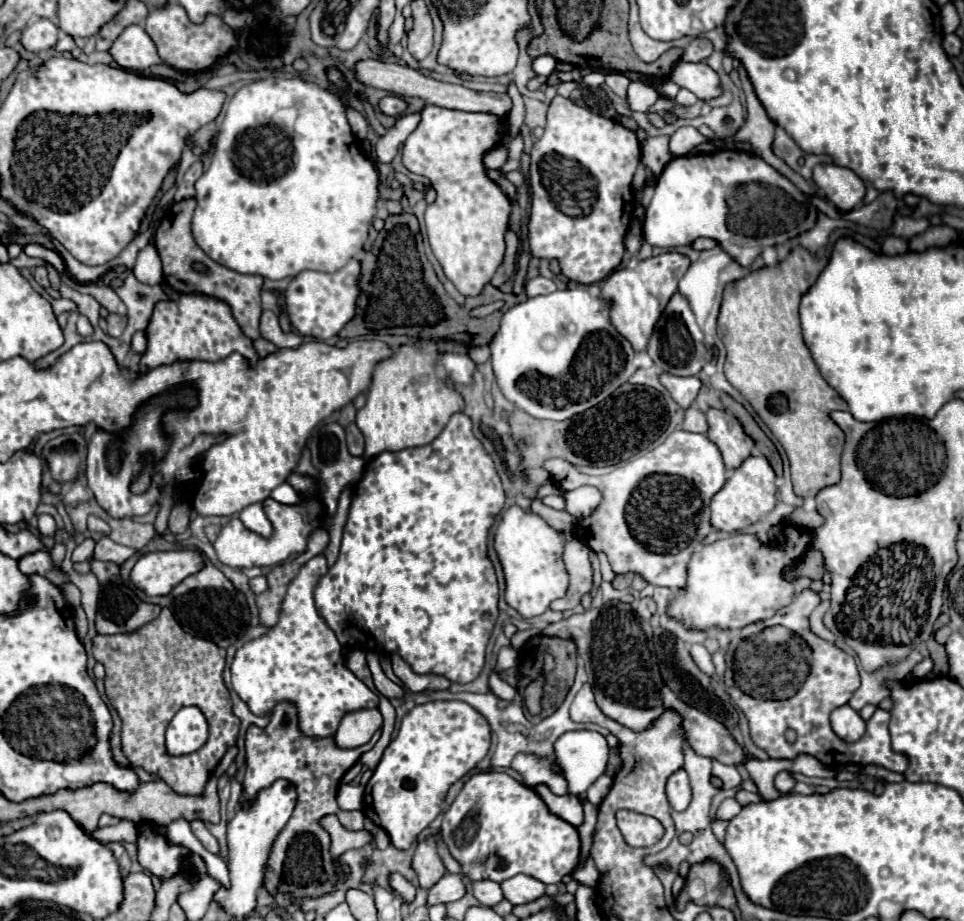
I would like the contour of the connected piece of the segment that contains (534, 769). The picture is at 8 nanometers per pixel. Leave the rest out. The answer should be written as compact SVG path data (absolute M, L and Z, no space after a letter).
M520 753L512 761L512 769L516 769L522 775L526 785L534 787L536 783L546 783L556 795L564 795L564 777L552 771L550 759Z

